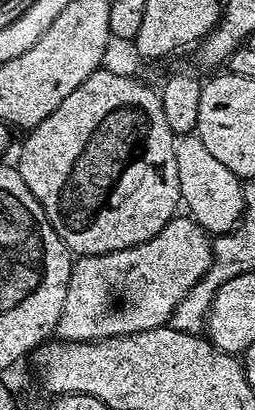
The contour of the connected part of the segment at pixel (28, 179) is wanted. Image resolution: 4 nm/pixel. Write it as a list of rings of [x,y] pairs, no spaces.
[[[108,67],[96,69],[73,95],[61,102],[35,129],[26,134],[17,168],[25,187],[33,191],[53,231],[79,257],[105,255],[137,247],[161,231],[180,208],[177,179],[177,134],[169,127],[161,99],[143,81],[114,73]]]

